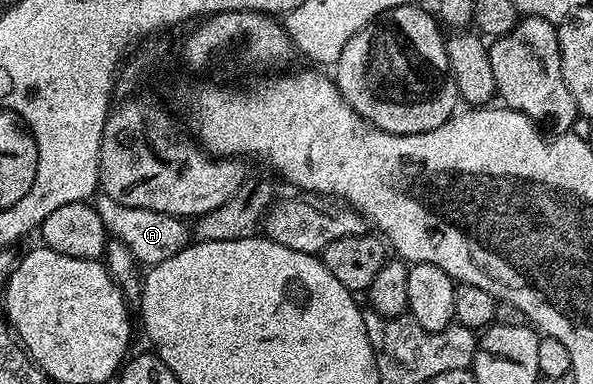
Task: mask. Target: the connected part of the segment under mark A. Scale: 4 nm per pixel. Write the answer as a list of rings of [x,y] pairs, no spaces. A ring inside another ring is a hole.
[[[99,194],[93,200],[92,206],[96,213],[100,213],[100,221],[104,221],[107,236],[120,240],[139,264],[153,265],[160,261],[168,261],[168,257],[176,257],[176,253],[183,251],[192,242],[191,224],[177,215],[156,213],[152,209],[136,209],[132,205],[120,205],[120,201],[112,201],[112,197],[103,194]]]

